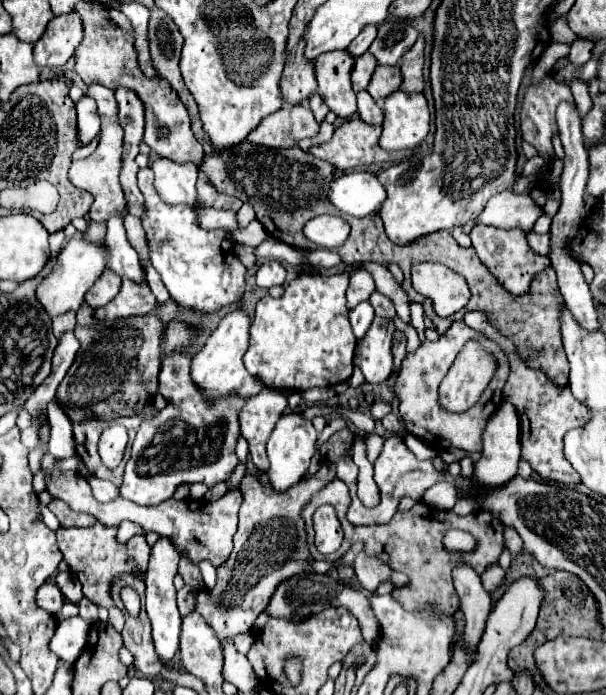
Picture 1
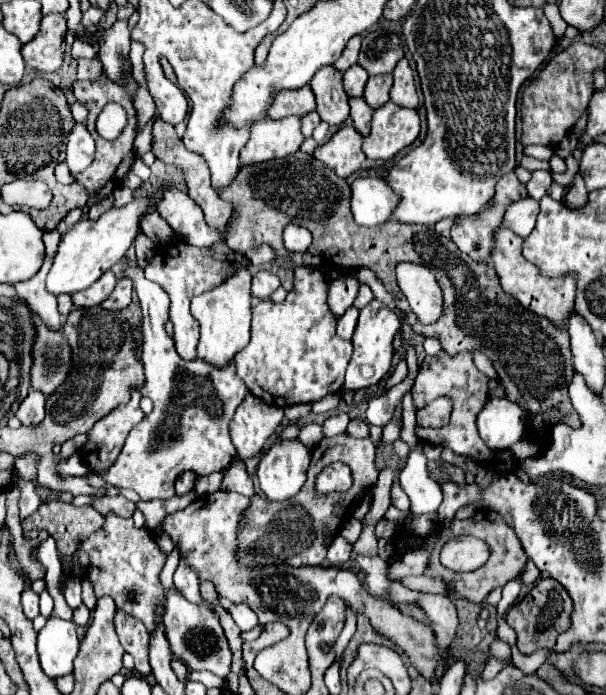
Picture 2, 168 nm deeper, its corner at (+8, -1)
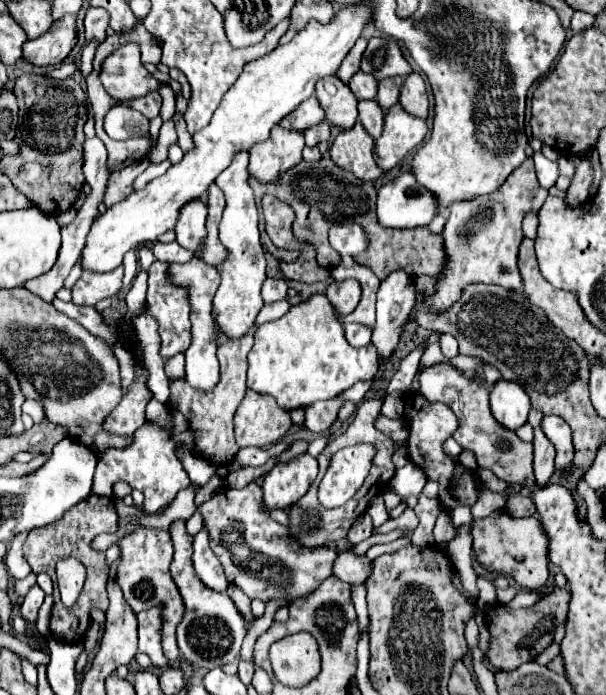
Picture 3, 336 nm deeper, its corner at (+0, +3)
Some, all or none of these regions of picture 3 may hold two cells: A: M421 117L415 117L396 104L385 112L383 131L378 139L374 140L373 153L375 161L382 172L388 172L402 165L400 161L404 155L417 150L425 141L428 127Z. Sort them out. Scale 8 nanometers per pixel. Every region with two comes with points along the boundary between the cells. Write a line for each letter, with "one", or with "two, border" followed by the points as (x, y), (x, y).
A: one

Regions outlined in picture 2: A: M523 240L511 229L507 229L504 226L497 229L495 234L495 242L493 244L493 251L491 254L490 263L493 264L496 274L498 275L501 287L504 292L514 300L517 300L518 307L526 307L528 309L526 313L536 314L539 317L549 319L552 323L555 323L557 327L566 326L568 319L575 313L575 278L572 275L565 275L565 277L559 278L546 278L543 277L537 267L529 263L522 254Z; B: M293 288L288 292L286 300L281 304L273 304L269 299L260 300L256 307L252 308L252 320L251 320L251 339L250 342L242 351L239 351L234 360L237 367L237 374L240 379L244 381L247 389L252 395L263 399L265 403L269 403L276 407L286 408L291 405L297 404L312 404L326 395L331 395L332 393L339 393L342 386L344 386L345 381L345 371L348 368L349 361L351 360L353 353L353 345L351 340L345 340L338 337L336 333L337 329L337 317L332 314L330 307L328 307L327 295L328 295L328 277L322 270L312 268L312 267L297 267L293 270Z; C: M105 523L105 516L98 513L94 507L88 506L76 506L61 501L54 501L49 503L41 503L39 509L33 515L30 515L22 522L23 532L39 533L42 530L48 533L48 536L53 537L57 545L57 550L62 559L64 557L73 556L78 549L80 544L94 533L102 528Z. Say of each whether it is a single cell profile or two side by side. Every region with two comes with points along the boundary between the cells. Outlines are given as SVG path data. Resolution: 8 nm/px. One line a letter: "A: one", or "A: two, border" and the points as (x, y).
A: one
B: one
C: one

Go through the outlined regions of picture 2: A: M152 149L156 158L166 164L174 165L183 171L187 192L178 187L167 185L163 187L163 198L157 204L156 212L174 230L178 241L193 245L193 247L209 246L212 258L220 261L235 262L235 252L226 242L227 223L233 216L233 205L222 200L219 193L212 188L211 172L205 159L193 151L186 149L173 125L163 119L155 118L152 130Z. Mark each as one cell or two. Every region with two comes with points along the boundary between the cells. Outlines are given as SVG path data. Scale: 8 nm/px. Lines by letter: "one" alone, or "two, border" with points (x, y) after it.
A: two, border (187, 191), (187, 194), (200, 207), (205, 222), (218, 231), (219, 238), (209, 246)

